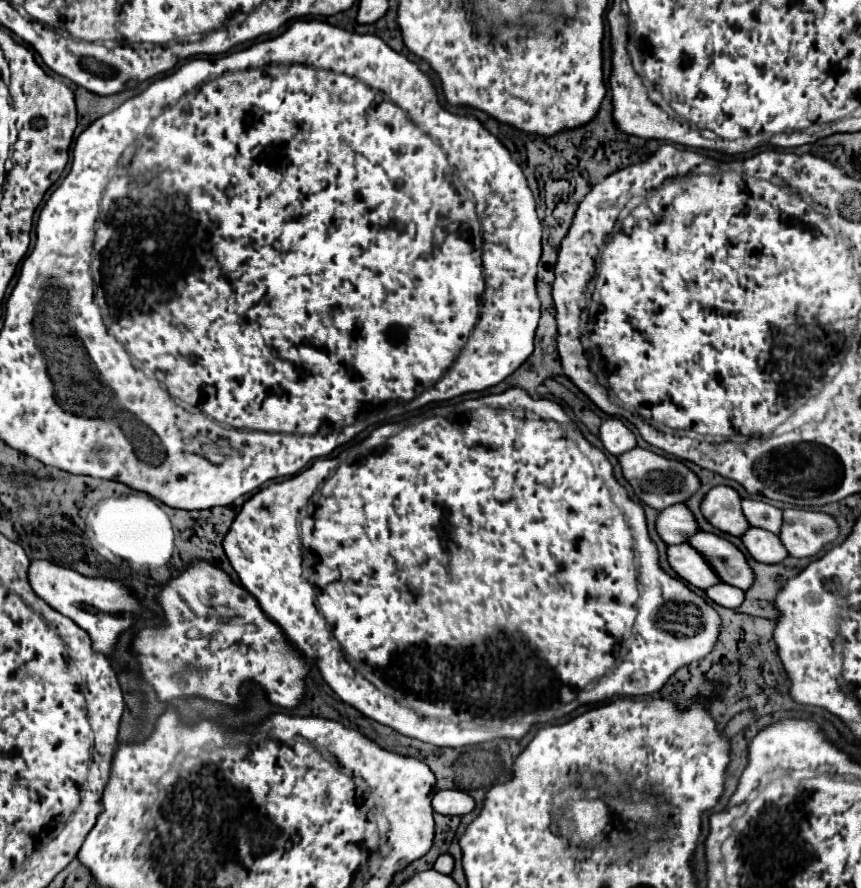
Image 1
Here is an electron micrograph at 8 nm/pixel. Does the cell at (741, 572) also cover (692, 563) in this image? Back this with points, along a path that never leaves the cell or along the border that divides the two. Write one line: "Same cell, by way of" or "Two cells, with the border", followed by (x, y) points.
Two cells, with the border (687, 542), (692, 548), (696, 549), (698, 554), (704, 557), (704, 560), (708, 561), (709, 567), (712, 567), (714, 574), (720, 579), (720, 582)

